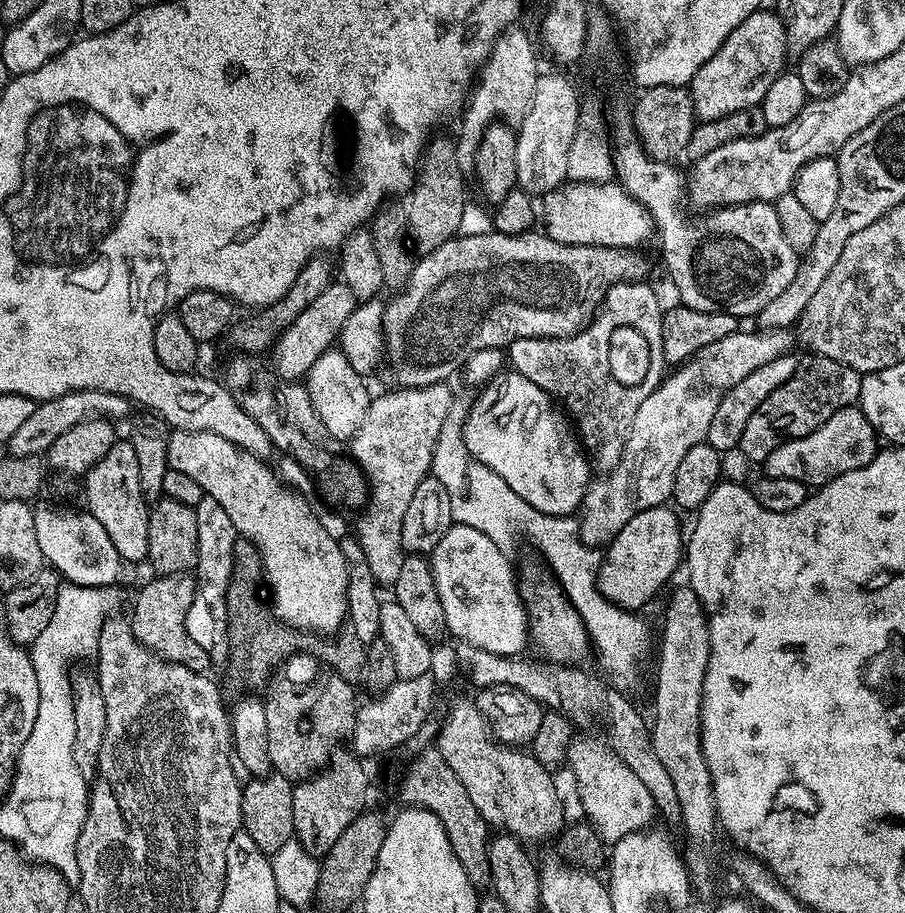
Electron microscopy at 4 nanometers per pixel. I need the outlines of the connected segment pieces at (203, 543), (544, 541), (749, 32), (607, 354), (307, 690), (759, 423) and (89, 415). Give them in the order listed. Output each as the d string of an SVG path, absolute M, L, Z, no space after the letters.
M204 495L195 509L198 518L198 558L194 569L196 593L186 614L186 634L190 634L190 638L202 646L202 650L206 650L209 661L216 665L227 661L230 656L228 593L232 586L232 563L238 533L229 515L212 496Z
M501 482L496 484L496 504L488 504L488 512L452 512L452 518L462 526L474 526L474 530L482 530L482 534L486 534L486 538L490 538L490 542L494 542L494 546L506 554L512 554L520 536L528 535L548 559L553 572L551 575L560 591L582 618L591 647L600 655L601 670L620 680L621 689L629 690L635 686L640 676L640 664L647 662L651 652L653 655L654 632L648 629L647 622L640 617L643 615L605 600L598 587L601 553L582 542L580 522L575 515L544 516L522 502L522 498L518 498L518 494L514 494L506 482Z
M757 10L742 18L742 22L730 30L726 42L718 46L714 58L694 74L690 91L697 121L722 118L734 114L734 110L759 106L762 98L766 98L766 90L770 90L770 82L785 71L784 56L789 55L788 30L775 11L764 11Z
M621 282L612 285L604 294L602 303L599 305L598 311L585 323L584 327L573 336L559 336L558 338L522 338L515 340L513 344L509 344L506 349L506 355L511 367L518 374L522 374L526 378L530 378L530 382L534 382L534 386L538 386L543 392L547 392L549 396L555 398L566 409L567 415L570 417L578 435L580 443L587 455L590 457L590 464L593 469L596 468L597 473L607 474L612 471L614 466L618 466L618 462L624 453L626 446L626 438L630 434L630 426L634 422L634 414L638 414L638 406L642 406L642 402L646 402L646 398L650 398L652 391L659 386L660 381L666 375L666 365L664 362L664 351L662 350L662 322L664 321L664 312L660 308L660 300L656 297L656 292L650 285L645 282Z
M312 654L289 656L286 661L289 674L301 676L304 680L273 675L263 689L265 692L262 692L272 767L279 775L286 776L293 782L315 773L327 764L328 757L343 741L340 739L343 736L345 739L351 733L356 721L357 689L335 674L324 676L321 680L312 680L320 672L314 657Z
M815 354L805 357L797 363L790 382L782 382L782 386L778 386L778 390L774 390L774 394L770 394L770 398L766 398L766 402L762 402L747 420L739 449L749 462L763 462L778 450L778 446L818 430L826 418L838 414L838 410L853 407L859 401L861 373L842 362L834 362L834 358Z
M82 390L81 392L71 392L62 394L53 400L46 400L37 403L34 414L30 414L30 419L23 424L22 430L18 430L9 438L6 445L7 451L13 456L40 456L47 453L51 444L66 430L78 426L78 422L83 420L105 419L113 422L119 422L130 409L130 401L125 396L115 396L109 392L91 392Z

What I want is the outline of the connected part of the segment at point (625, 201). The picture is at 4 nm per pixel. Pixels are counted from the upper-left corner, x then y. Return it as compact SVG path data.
M565 182L553 192L543 193L542 200L542 224L544 220L546 235L554 238L554 242L636 250L639 249L639 244L654 232L652 215L647 208L616 182Z

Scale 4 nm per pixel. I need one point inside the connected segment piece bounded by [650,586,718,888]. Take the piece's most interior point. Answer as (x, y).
(684, 644)

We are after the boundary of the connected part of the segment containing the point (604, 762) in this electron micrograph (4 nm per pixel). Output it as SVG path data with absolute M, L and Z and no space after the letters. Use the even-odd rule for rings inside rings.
M577 735L568 751L567 767L580 787L580 804L587 819L601 840L615 842L635 832L643 832L658 813L650 790L638 782L638 774L622 762L622 758L603 739L596 736ZM648 824L648 825L647 825Z

